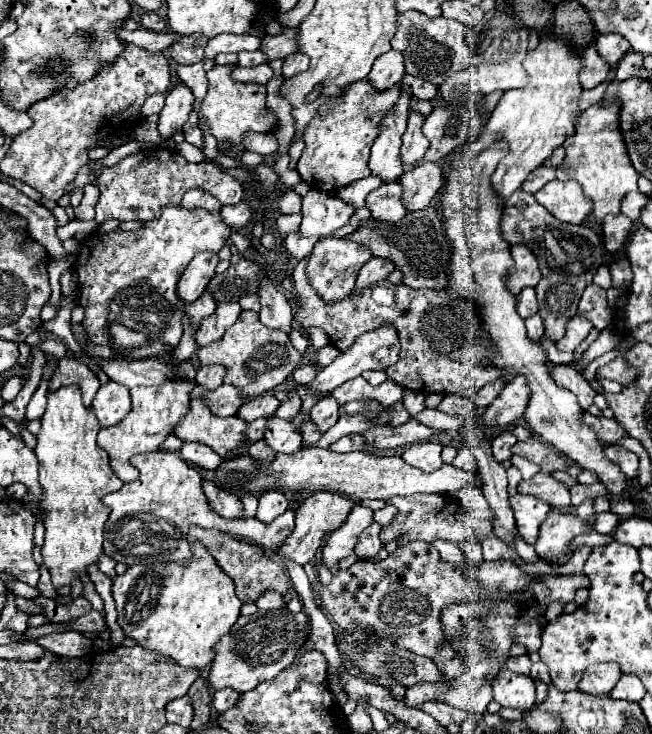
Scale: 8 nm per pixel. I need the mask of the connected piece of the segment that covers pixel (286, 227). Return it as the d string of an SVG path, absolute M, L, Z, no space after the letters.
M289 214L289 216L279 216L277 218L277 228L279 228L279 232L283 232L283 234L289 234L289 232L293 232L295 228L299 228L299 224L301 224L301 216L299 214Z

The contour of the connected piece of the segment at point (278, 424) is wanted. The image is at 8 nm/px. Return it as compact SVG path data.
M279 416L269 418L269 428L265 428L263 440L279 454L291 454L301 450L301 434L295 432L289 420L281 420Z

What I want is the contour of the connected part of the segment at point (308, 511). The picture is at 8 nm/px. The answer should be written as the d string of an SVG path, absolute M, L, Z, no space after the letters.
M315 492L307 496L295 512L295 530L293 536L289 536L289 540L285 540L285 544L281 546L281 556L289 556L293 562L301 566L311 562L323 538L329 536L347 520L353 504L355 504L353 500L349 500L347 496L337 496L337 492Z

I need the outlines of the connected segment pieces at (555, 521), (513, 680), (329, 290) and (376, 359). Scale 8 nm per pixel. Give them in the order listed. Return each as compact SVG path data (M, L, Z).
M551 510L541 524L535 550L545 560L565 560L569 542L583 532L583 522L579 516L567 516L565 512Z
M503 668L493 682L493 700L505 708L529 710L535 704L535 682Z
M321 238L307 262L307 274L311 280L311 286L325 302L337 302L345 298L357 280L357 272L361 266L371 258L373 254L363 248L363 244L353 244L351 240L337 240L337 238Z
M381 326L381 328L373 330L373 332L367 332L367 334L359 336L359 338L355 340L355 344L353 344L349 350L341 352L339 358L335 358L329 366L325 366L325 368L315 376L315 380L311 380L311 382L305 384L305 386L307 386L309 392L315 394L317 398L331 396L331 392L333 392L339 384L343 384L343 382L347 382L347 380L351 380L351 378L357 378L357 376L359 376L361 372L365 372L365 370L385 370L385 368L393 366L393 364L397 362L397 358L399 358L399 336L397 336L397 332L395 332L391 326Z

